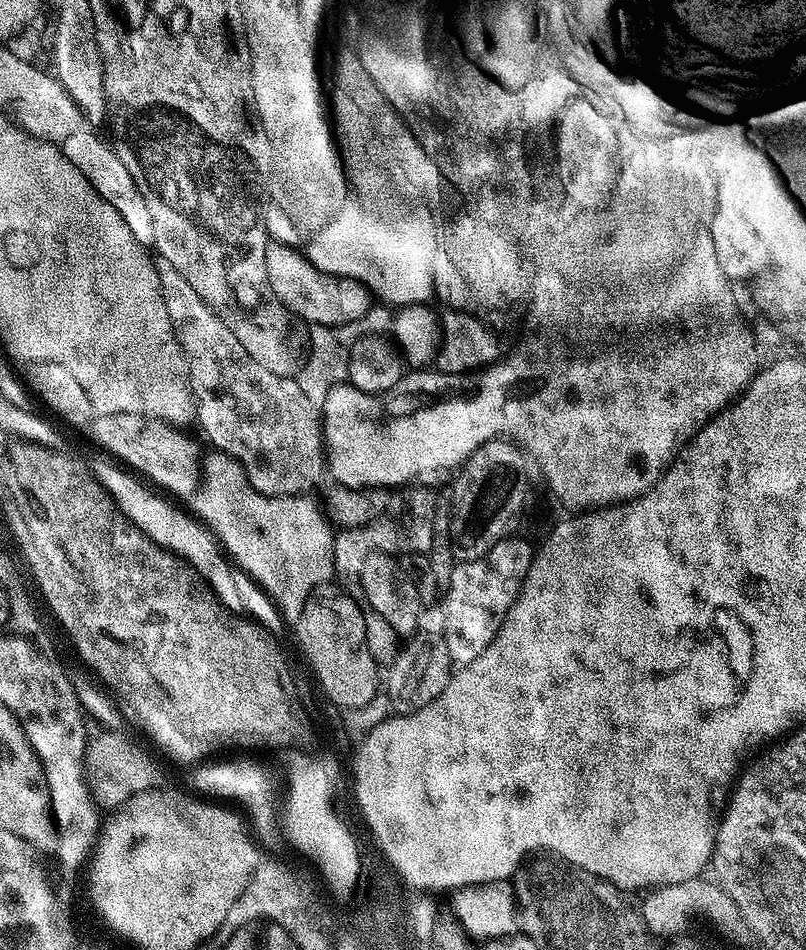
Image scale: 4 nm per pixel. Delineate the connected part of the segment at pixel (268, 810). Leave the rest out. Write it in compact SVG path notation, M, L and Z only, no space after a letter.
M250 758L226 760L216 764L206 762L197 765L192 776L192 784L199 795L208 798L218 798L220 794L239 802L246 808L245 813L250 817L251 831L261 844L261 847L270 854L278 854L283 847L287 847L282 825L281 802L274 796L274 782L268 773L265 763Z

